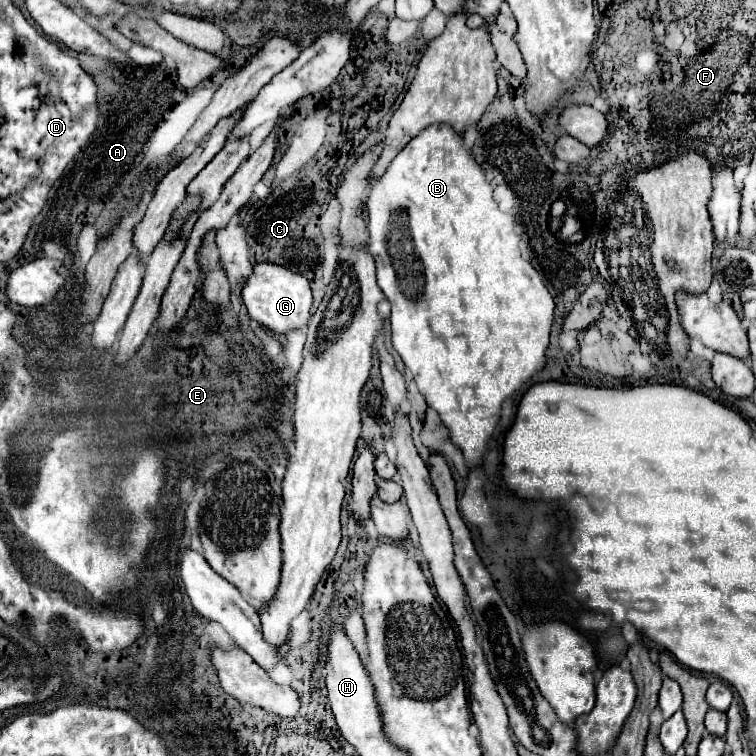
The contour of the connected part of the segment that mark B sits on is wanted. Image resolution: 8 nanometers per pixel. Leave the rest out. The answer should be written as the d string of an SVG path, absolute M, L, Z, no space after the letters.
M431 125L431 127L423 129L417 137L413 137L397 153L397 157L391 161L389 169L371 183L369 197L367 197L365 205L367 205L367 221L369 221L369 233L371 233L369 253L373 255L373 259L377 263L377 283L379 283L381 291L385 293L387 301L391 303L393 347L401 355L405 367L413 373L415 383L417 383L419 391L425 395L429 407L433 407L439 413L441 421L449 429L451 441L457 447L461 447L467 465L473 467L481 459L481 455L485 451L485 443L491 437L491 433L499 421L501 403L509 395L513 395L537 369L541 369L545 365L545 349L549 345L549 331L551 331L553 309L555 309L553 297L547 291L547 287L543 285L543 281L541 281L539 273L533 269L533 265L527 263L525 259L521 259L519 235L515 233L513 215L503 213L499 209L497 201L493 199L493 187L485 179L483 169L473 159L471 151L465 147L461 133L451 129L451 125Z

